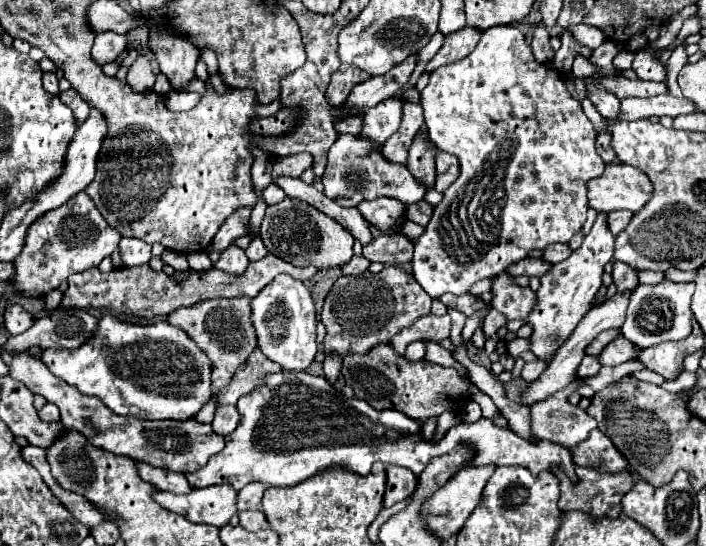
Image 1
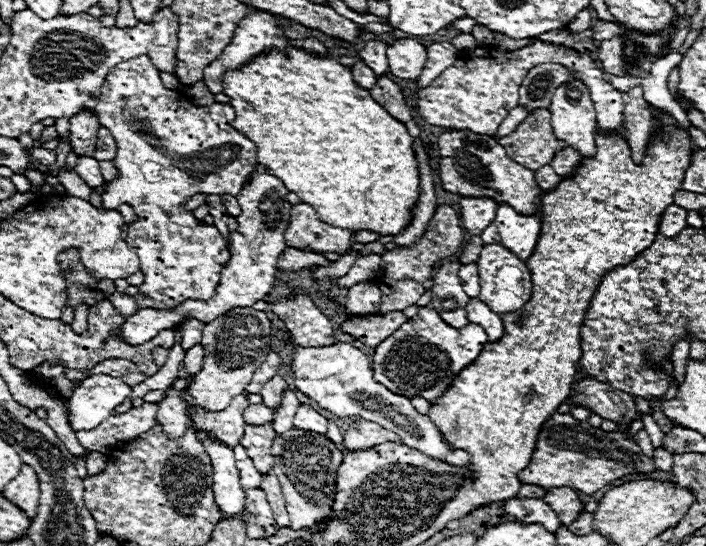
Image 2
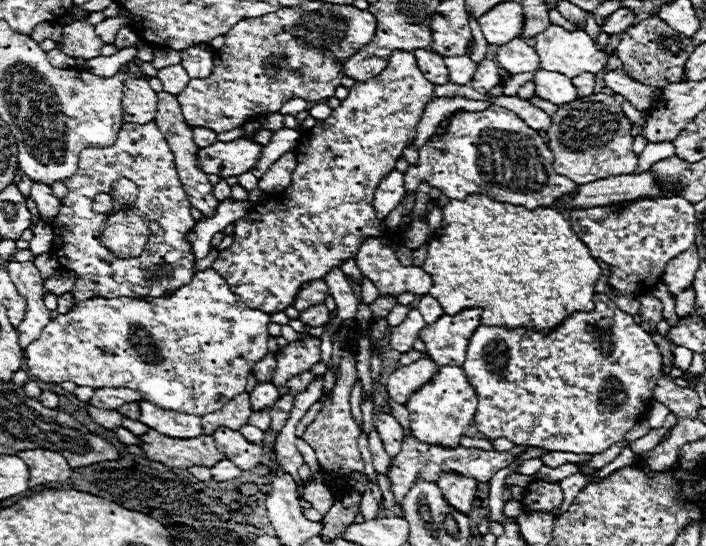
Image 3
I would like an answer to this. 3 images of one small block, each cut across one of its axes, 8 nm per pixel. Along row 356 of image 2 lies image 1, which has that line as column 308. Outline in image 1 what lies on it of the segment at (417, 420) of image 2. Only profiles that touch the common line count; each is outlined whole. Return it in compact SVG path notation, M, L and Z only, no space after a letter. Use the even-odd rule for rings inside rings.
M276 276L274 282L262 288L258 296L250 300L252 306L252 326L256 330L258 348L266 358L280 364L282 370L306 370L318 352L316 344L316 306L308 292L308 288L290 278L290 276Z

